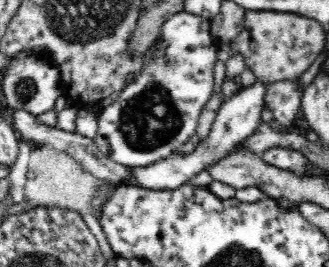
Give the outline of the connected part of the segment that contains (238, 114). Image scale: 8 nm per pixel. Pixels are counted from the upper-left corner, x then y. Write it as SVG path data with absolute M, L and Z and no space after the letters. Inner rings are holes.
M255 82L251 88L241 88L232 97L225 99L219 107L215 120L209 130L206 138L199 139L195 150L189 154L183 154L178 151L169 154L166 158L157 160L155 164L149 166L129 166L129 176L121 184L106 182L103 180L99 186L93 190L93 198L89 200L89 213L97 215L99 218L104 204L110 199L112 192L121 185L131 185L149 190L175 190L184 184L190 182L197 173L208 170L210 166L217 164L221 159L227 158L229 154L241 149L243 142L247 140L262 123L261 111L263 108L263 96L265 96L266 85L261 82Z

